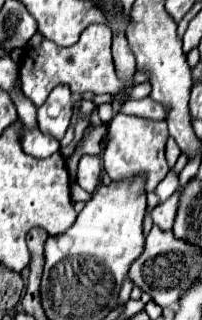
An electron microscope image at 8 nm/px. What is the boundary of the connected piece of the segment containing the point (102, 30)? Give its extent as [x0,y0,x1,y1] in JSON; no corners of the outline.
[19,23,127,107]

